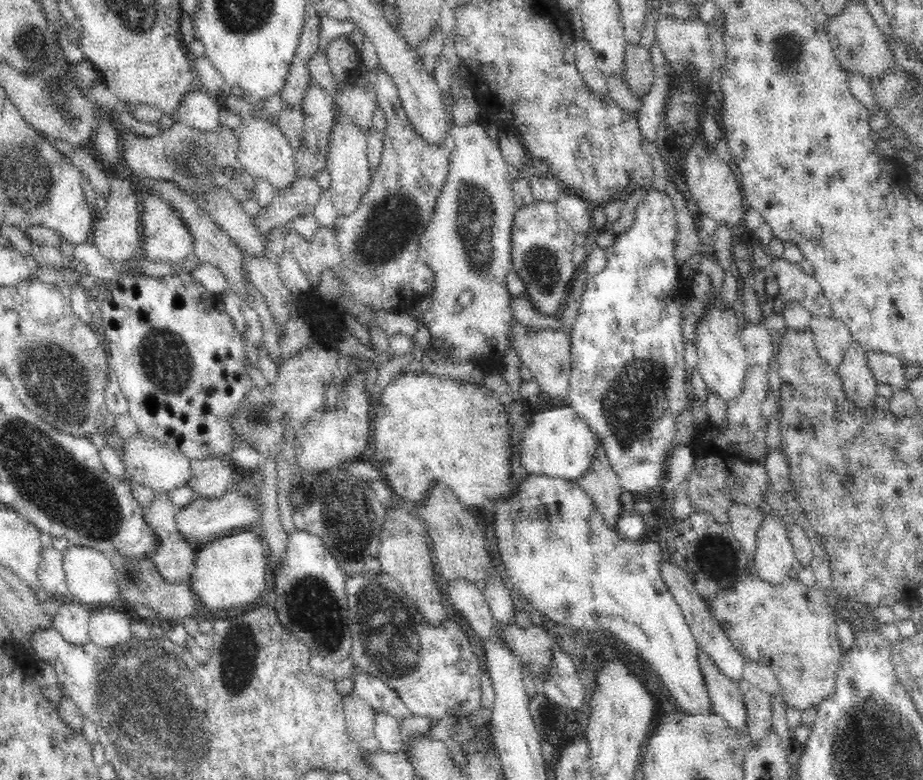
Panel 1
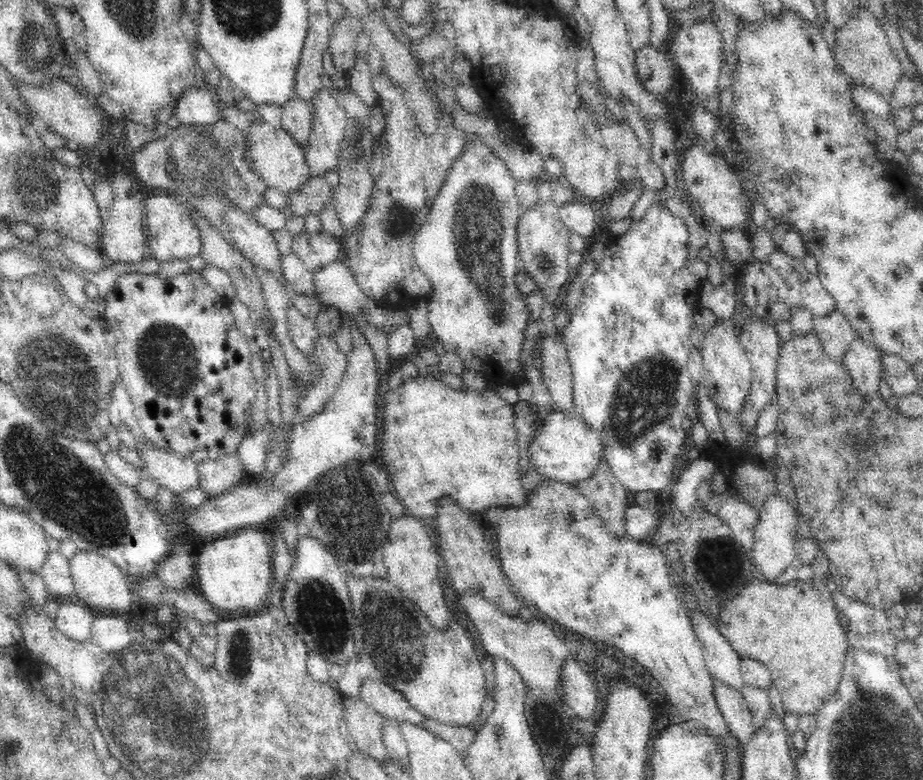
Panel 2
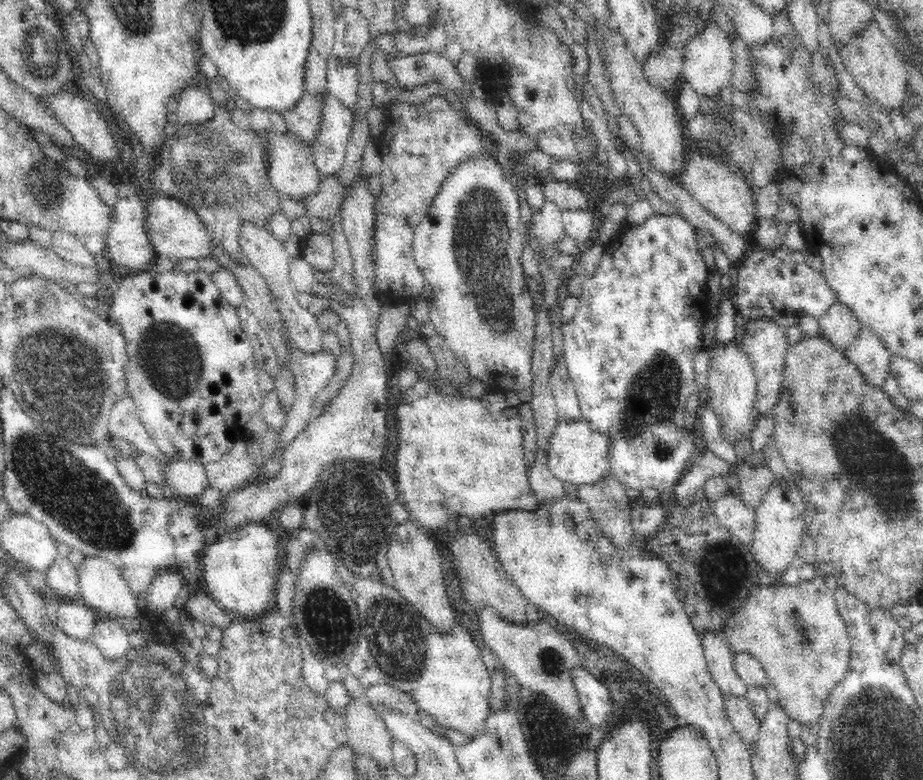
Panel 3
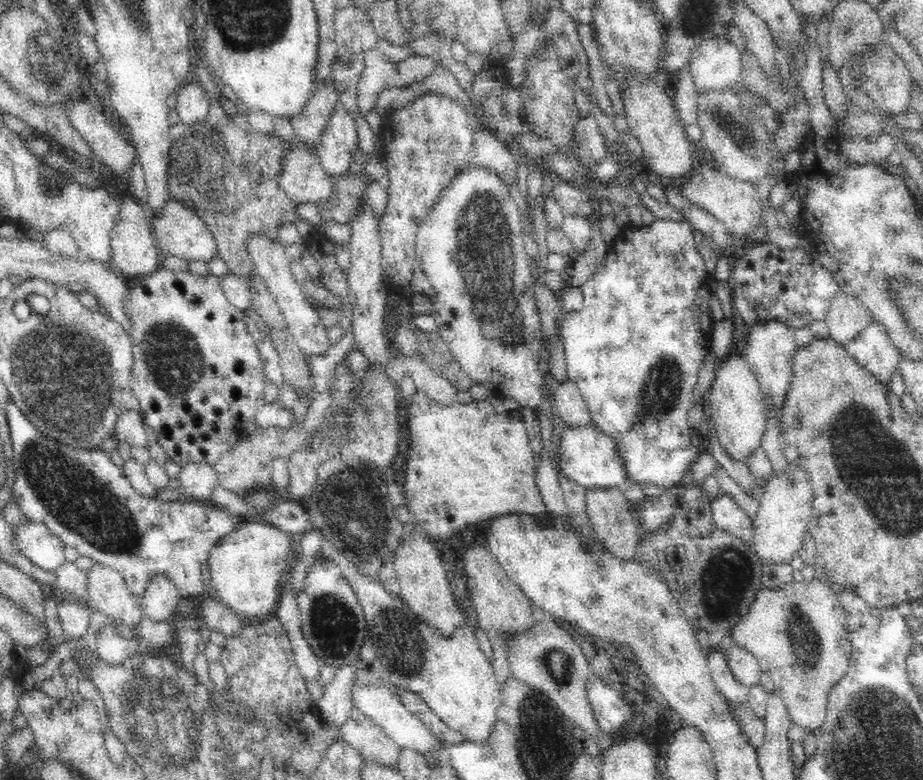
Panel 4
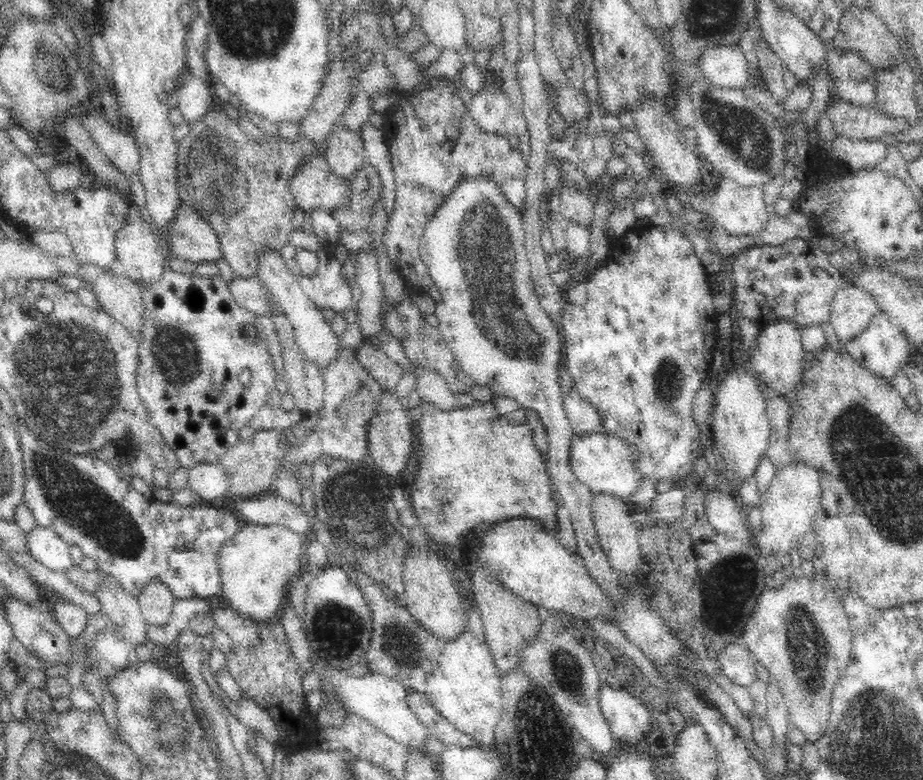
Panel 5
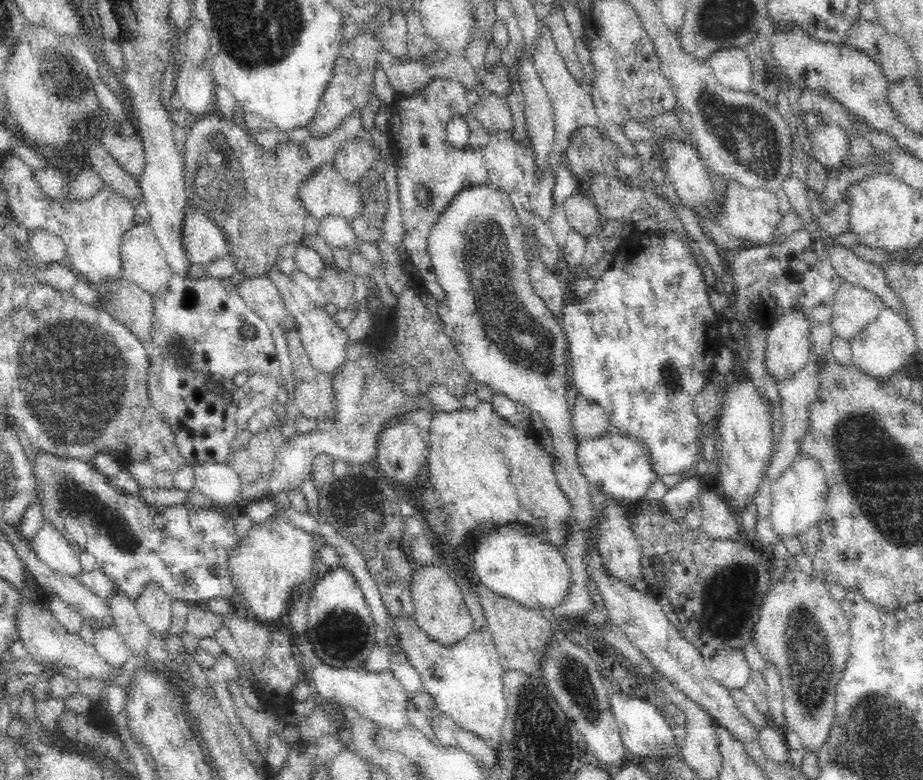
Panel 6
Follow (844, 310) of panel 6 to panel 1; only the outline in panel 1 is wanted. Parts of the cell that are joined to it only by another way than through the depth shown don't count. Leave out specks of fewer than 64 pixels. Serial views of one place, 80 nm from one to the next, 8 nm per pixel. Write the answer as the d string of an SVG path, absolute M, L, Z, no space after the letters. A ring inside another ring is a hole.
M814 317L809 329L814 334L815 344L822 359L829 365L838 367L853 342L851 331L844 319Z

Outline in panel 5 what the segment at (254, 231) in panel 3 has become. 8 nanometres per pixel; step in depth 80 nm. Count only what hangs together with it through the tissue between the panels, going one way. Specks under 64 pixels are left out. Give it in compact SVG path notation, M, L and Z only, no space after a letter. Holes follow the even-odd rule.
M279 252L262 254L261 265L256 277L264 281L273 293L274 302L278 305L281 315L291 320L291 325L297 336L296 342L305 352L307 359L323 372L340 356L341 340L343 336L336 334L331 323L326 322L325 310L312 305L311 301L304 295L302 288L298 285L296 276L288 272L286 263L282 261Z

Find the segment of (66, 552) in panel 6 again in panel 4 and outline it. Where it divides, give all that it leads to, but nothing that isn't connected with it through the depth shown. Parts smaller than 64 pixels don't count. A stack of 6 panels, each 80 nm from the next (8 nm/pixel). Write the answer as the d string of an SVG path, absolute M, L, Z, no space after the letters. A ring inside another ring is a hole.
M25 520L16 525L16 539L21 552L44 570L56 573L67 562L65 544L44 524Z

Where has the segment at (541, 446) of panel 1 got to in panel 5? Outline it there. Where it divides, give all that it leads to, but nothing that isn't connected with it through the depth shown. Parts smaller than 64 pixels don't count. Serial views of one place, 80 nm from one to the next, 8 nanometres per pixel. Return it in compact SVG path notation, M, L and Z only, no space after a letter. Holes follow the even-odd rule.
M592 432L588 436L574 434L572 442L572 471L580 481L594 494L610 494L627 500L632 494L636 494L642 486L642 480L646 475L638 466L637 450L624 438L616 435L608 435L606 432Z

